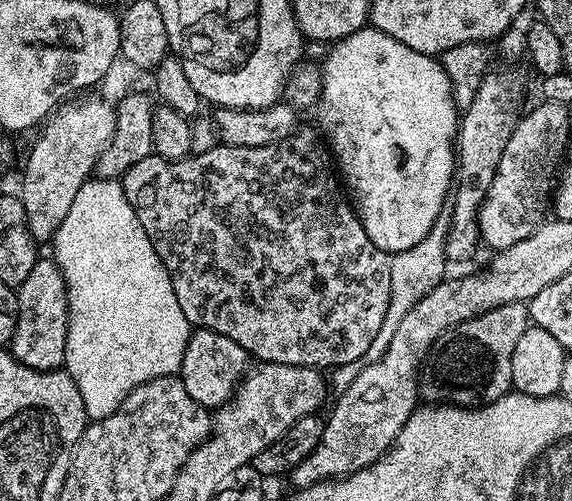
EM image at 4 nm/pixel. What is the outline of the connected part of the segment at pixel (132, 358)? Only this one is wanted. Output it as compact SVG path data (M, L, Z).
M97 177L87 179L80 193L76 193L72 209L68 209L68 217L60 221L52 246L52 258L66 282L70 314L64 364L66 374L82 379L82 383L94 383L94 379L122 379L127 393L156 377L178 375L192 324L188 317L184 317L184 309L180 309L180 301L176 301L172 281L132 205L128 205L121 182Z

